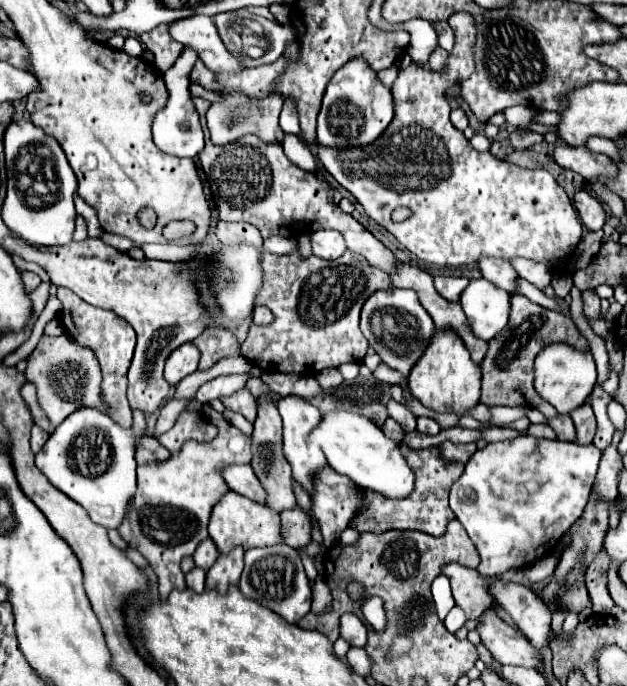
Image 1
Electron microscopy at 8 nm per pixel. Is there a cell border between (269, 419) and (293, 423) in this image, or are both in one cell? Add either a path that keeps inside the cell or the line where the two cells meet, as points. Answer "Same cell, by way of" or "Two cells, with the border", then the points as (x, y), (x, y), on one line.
Two cells, with the border (277, 404), (277, 408), (283, 423), (283, 452), (286, 456), (286, 459), (288, 460), (288, 463), (291, 465), (293, 478)

